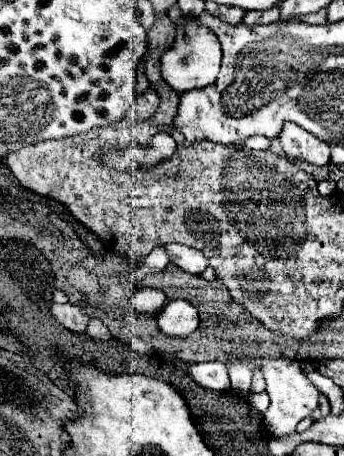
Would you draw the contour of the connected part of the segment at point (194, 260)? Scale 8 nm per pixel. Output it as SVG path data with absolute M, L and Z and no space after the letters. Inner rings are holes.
M167 245L165 247L169 259L173 265L181 267L183 271L187 273L193 273L193 275L199 275L203 273L203 269L209 265L209 261L205 259L205 255L197 249L191 249L191 247L183 247L183 245Z

